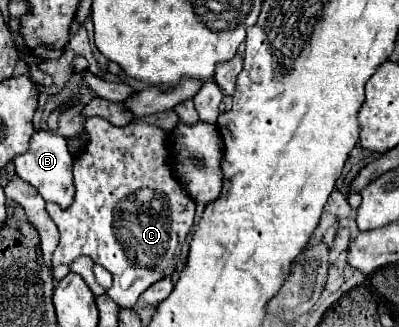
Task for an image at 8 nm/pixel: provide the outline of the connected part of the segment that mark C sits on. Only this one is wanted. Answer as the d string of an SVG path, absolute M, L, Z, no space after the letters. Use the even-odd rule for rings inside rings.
M90 117L84 123L90 141L86 151L74 161L74 203L68 209L62 209L56 203L46 203L48 215L58 225L60 243L52 255L52 267L70 265L76 257L88 255L94 263L100 263L114 277L112 287L106 291L120 307L132 309L138 297L156 281L172 277L180 249L194 225L194 201L180 189L180 183L170 171L170 147L168 133L162 129L132 121L124 127L116 127L102 117ZM150 201L160 201L160 211L150 207Z

